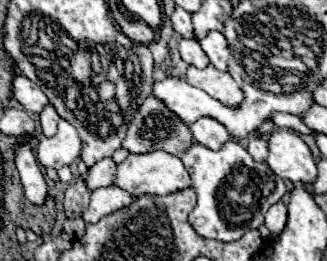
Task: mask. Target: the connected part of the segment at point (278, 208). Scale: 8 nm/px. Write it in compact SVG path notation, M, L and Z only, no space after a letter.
M283 202L273 204L265 214L265 226L271 230L271 234L281 234L287 222L287 208Z

